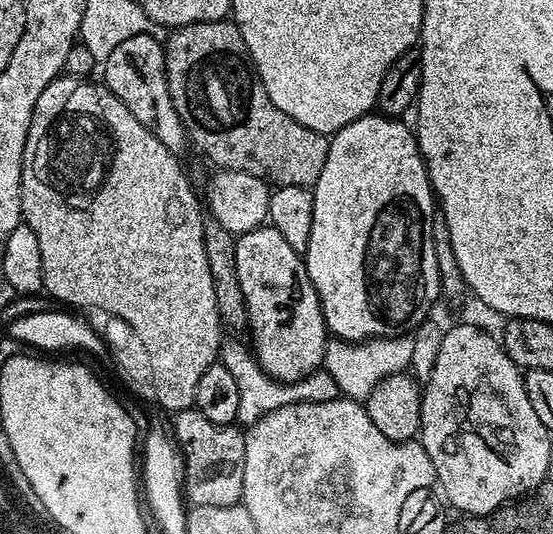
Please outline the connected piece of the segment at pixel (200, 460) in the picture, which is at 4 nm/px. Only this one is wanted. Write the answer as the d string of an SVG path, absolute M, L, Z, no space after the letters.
M193 407L177 410L173 417L172 432L178 450L182 452L182 488L187 502L200 507L232 507L239 504L244 491L245 432L237 424L212 423L212 419Z

